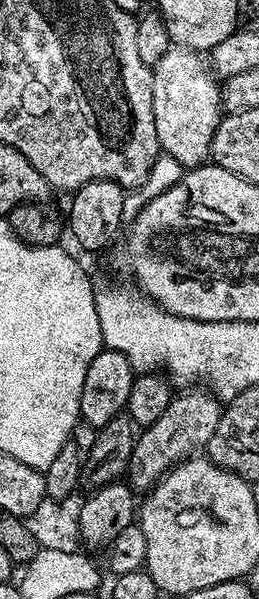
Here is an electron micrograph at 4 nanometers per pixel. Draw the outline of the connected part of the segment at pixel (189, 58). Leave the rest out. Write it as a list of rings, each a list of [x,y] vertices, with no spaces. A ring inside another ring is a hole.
[[[171,51],[161,61],[153,78],[154,90],[165,93],[193,93],[186,103],[185,109],[177,109],[173,117],[158,115],[155,119],[157,128],[157,144],[163,150],[164,156],[175,159],[185,171],[196,171],[210,160],[214,152],[213,136],[217,130],[218,118],[205,113],[209,109],[209,96],[218,92],[219,85],[213,82],[211,74],[205,70],[205,65],[196,52]]]

